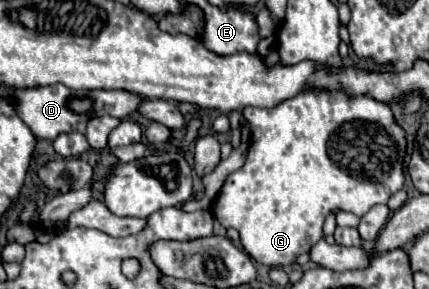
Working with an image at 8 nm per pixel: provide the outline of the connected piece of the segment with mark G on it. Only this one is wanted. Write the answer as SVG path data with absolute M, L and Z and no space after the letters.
M305 87L301 93L297 93L295 97L291 99L285 99L281 101L279 105L271 107L271 109L255 109L255 107L245 107L243 109L243 117L247 119L249 123L249 129L251 129L251 141L249 141L249 153L247 153L247 161L245 165L231 173L221 191L217 193L213 205L211 205L211 211L213 211L213 217L225 227L233 227L241 233L241 245L243 249L249 253L251 259L255 259L257 263L265 265L265 267L287 267L287 265L293 265L295 259L301 255L301 253L307 253L323 235L323 221L325 217L339 209L339 211L349 211L349 213L355 213L357 217L363 217L373 205L377 203L387 203L387 199L397 193L401 187L403 187L403 157L405 157L405 133L403 129L395 123L393 119L393 113L391 109L385 105L385 103L379 103L375 101L373 97L369 95L349 95L345 91L327 91L327 89L317 89L317 87Z

